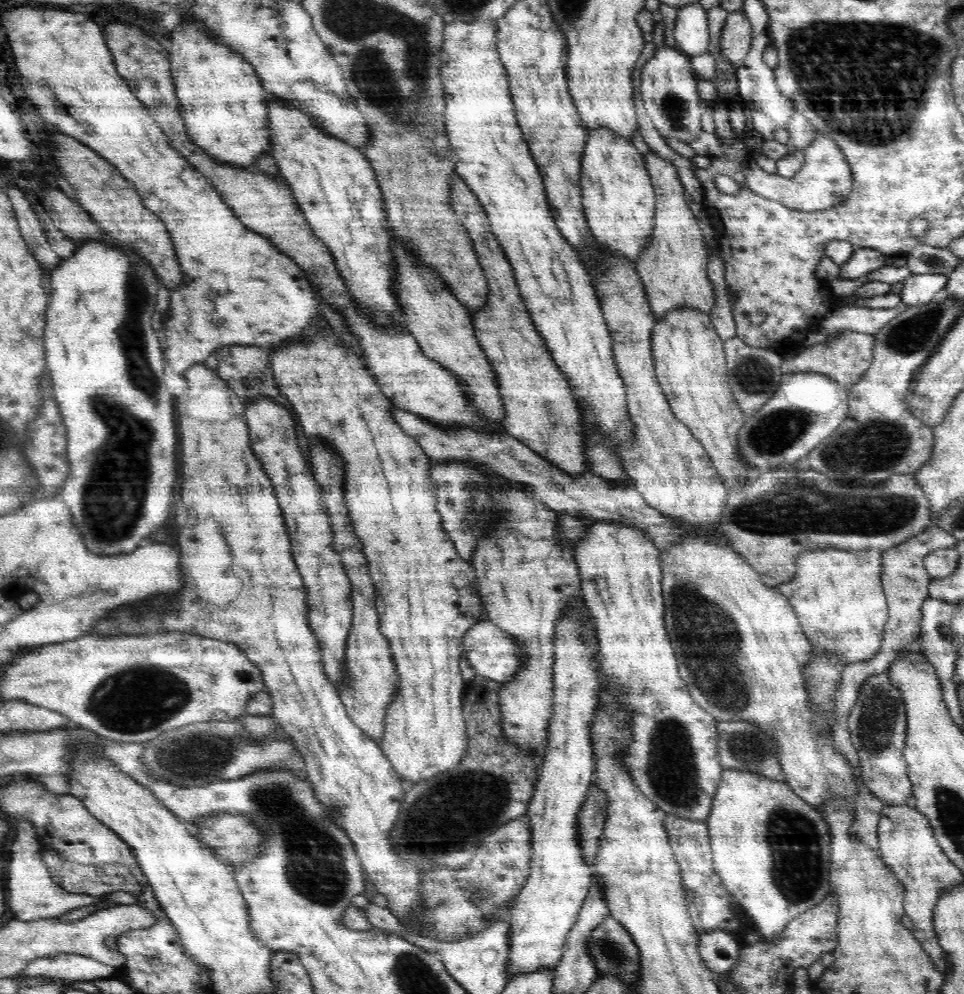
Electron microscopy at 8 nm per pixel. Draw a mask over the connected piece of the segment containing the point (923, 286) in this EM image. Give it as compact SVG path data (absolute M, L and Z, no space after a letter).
M912 274L903 282L901 303L910 307L928 304L943 295L948 280L944 274Z

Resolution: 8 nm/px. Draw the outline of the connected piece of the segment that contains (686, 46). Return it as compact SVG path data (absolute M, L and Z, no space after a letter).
M700 2L677 9L674 36L678 48L689 56L709 52L708 15Z

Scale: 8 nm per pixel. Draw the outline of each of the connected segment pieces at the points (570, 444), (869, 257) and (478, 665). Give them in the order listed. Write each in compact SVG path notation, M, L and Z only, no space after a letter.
M454 172L451 176L451 204L457 218L472 240L473 250L487 283L486 305L471 316L476 339L488 362L495 370L505 417L506 434L517 438L540 457L570 473L584 478L585 441L581 427L581 412L564 373L552 359L544 338L539 334L526 310L518 290L513 269L496 236L491 232L488 216L470 187Z
M856 248L840 270L840 279L856 280L887 265L887 255L874 248Z
M488 619L476 622L467 630L460 642L460 654L466 657L476 675L502 684L511 682L516 670L522 666L522 651L518 641Z

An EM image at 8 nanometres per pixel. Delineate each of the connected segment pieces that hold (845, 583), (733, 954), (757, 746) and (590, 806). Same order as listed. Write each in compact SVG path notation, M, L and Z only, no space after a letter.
M810 548L796 558L796 576L776 589L783 594L795 612L806 638L817 650L841 660L843 666L870 660L880 650L884 626L889 618L889 606L881 583L882 550L838 550Z
M721 930L699 933L699 956L716 974L730 971L739 962L740 943Z
M717 721L718 751L722 770L736 769L752 773L760 773L770 780L785 782L780 760L778 759L778 745L769 737L766 730L758 729L748 722Z
M592 783L585 794L583 805L578 814L576 826L577 838L588 864L596 862L596 854L600 848L600 838L607 822L608 797L606 793Z

